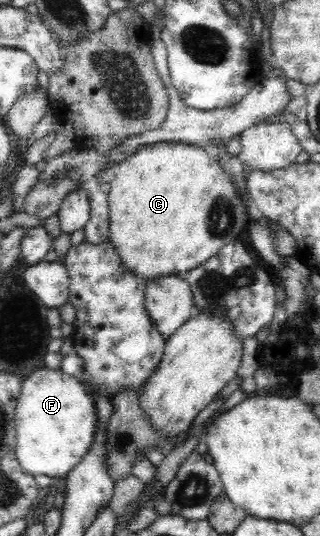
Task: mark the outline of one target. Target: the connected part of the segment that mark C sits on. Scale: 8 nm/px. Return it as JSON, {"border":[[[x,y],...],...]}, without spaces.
{"border":[[[159,143],[154,146],[143,146],[130,158],[126,158],[116,166],[116,176],[110,183],[108,194],[108,241],[112,243],[120,262],[128,273],[139,275],[144,281],[153,282],[157,278],[177,277],[185,279],[187,271],[194,270],[201,263],[205,263],[213,255],[217,255],[219,249],[232,239],[237,239],[243,227],[249,223],[249,208],[241,200],[234,183],[223,173],[219,160],[212,159],[202,148],[195,145],[181,143]]]}

